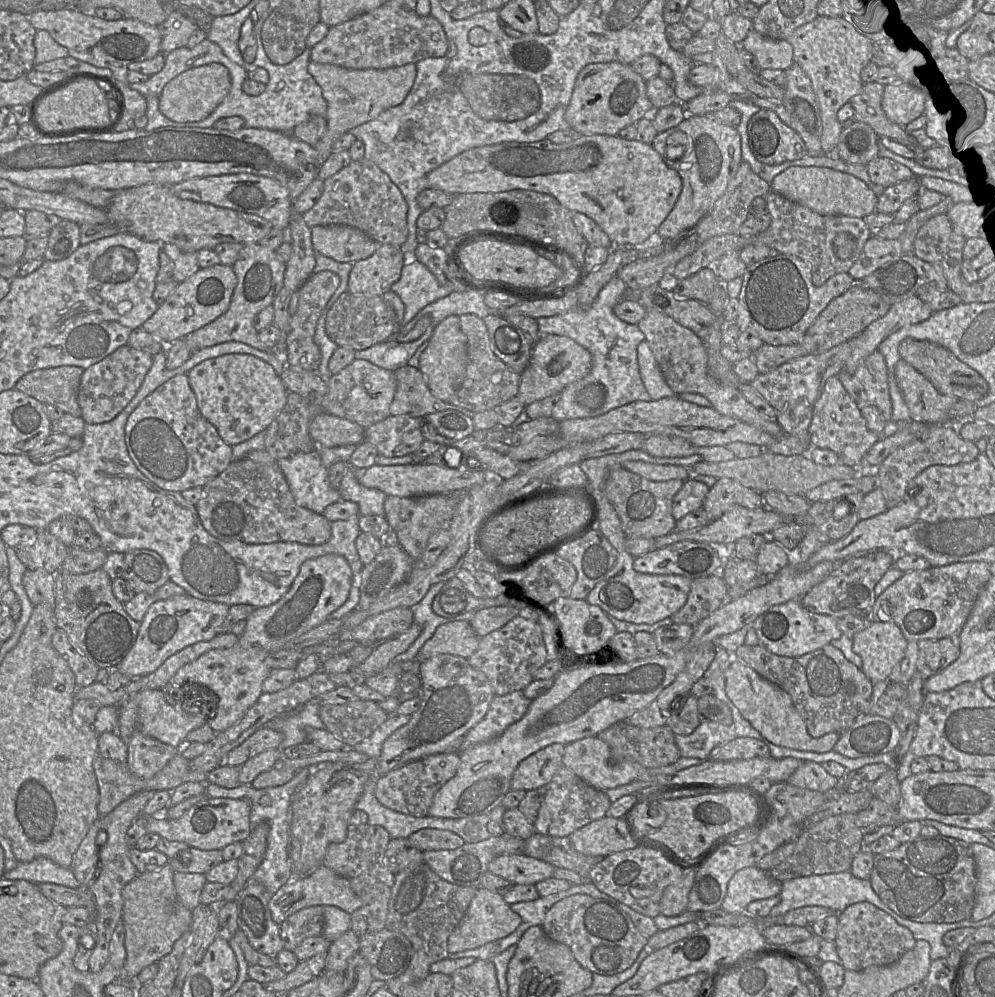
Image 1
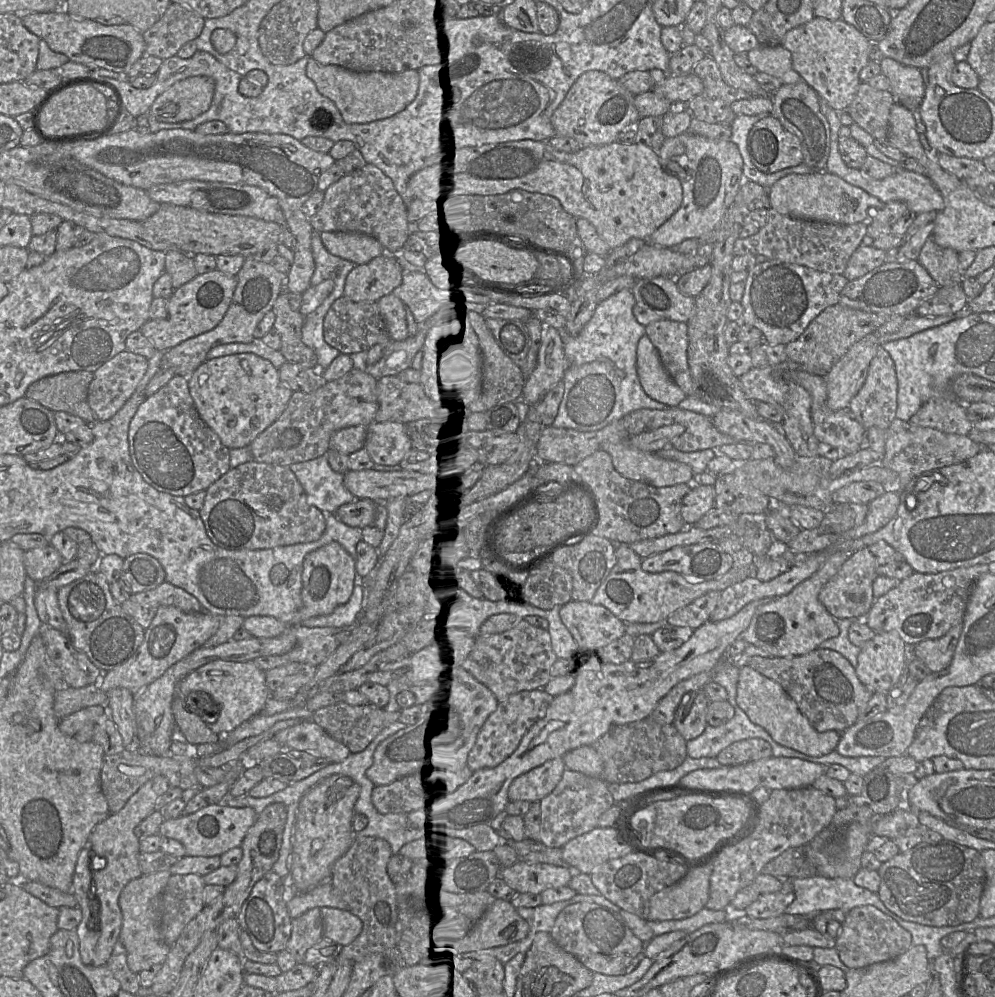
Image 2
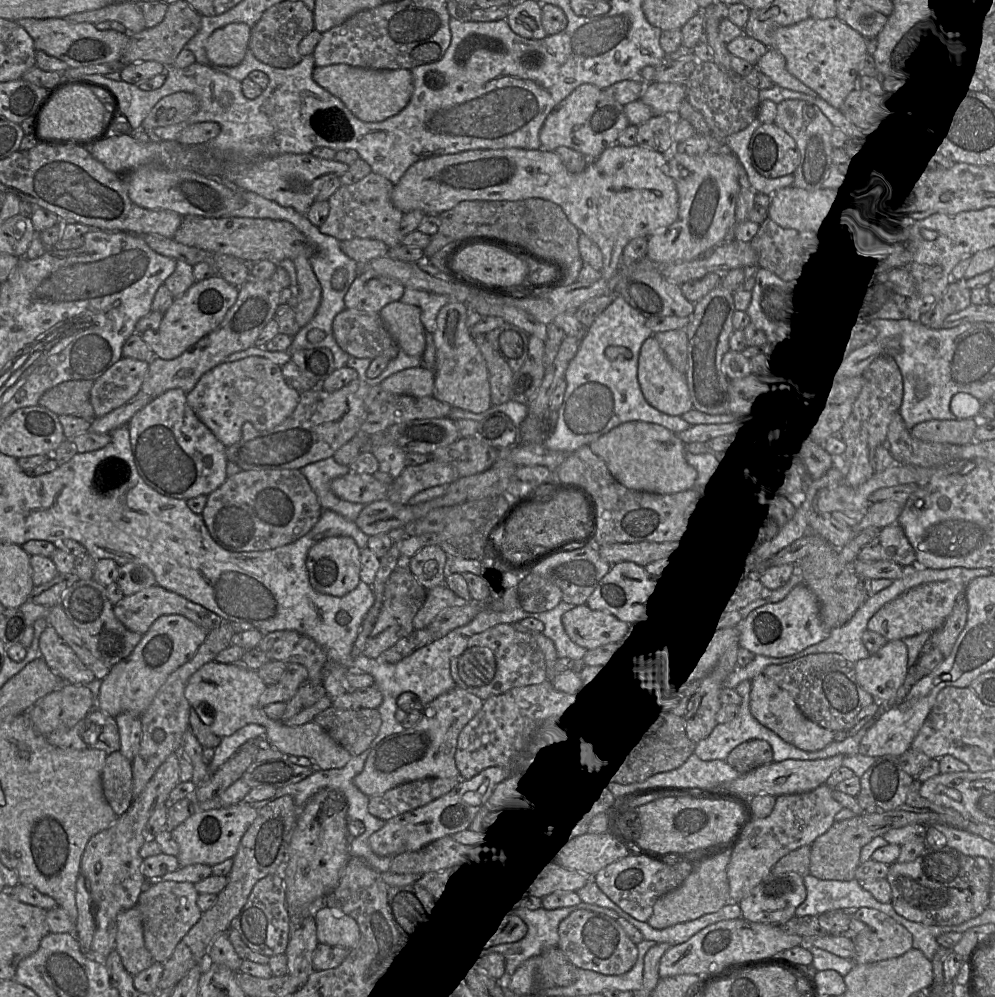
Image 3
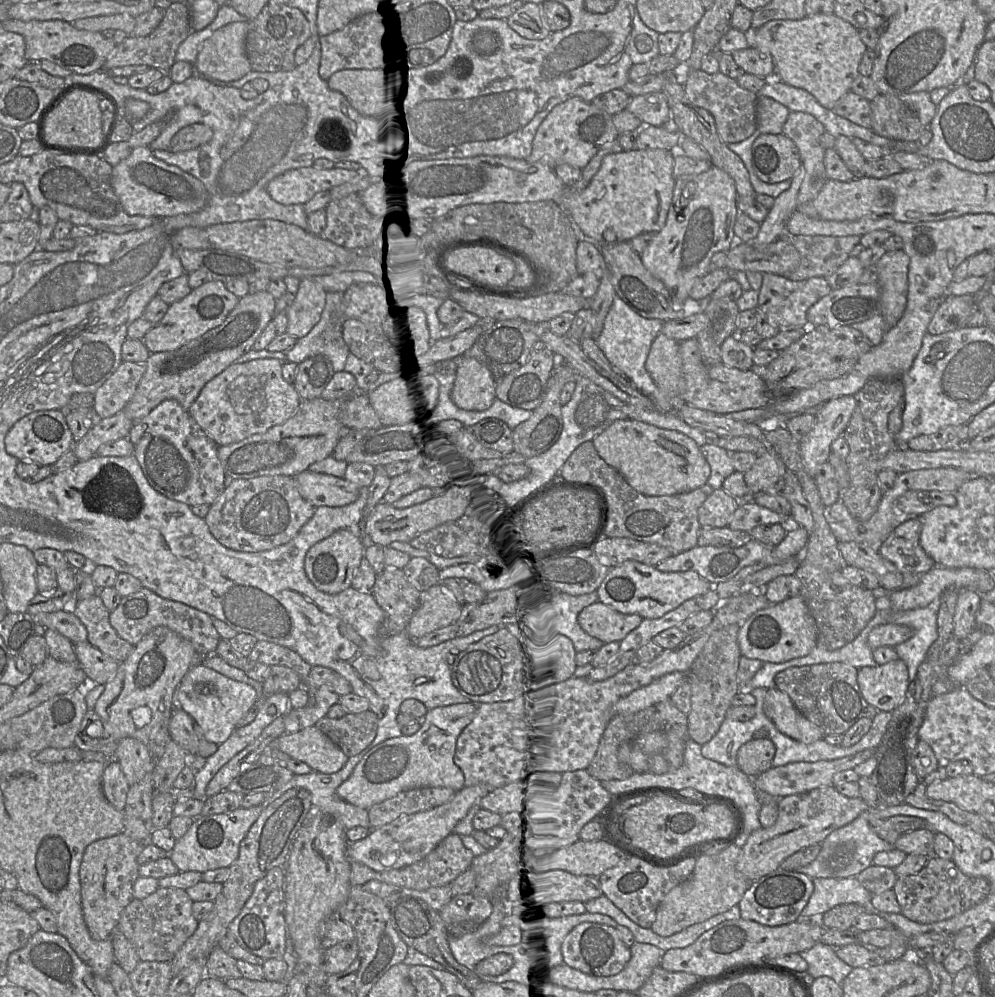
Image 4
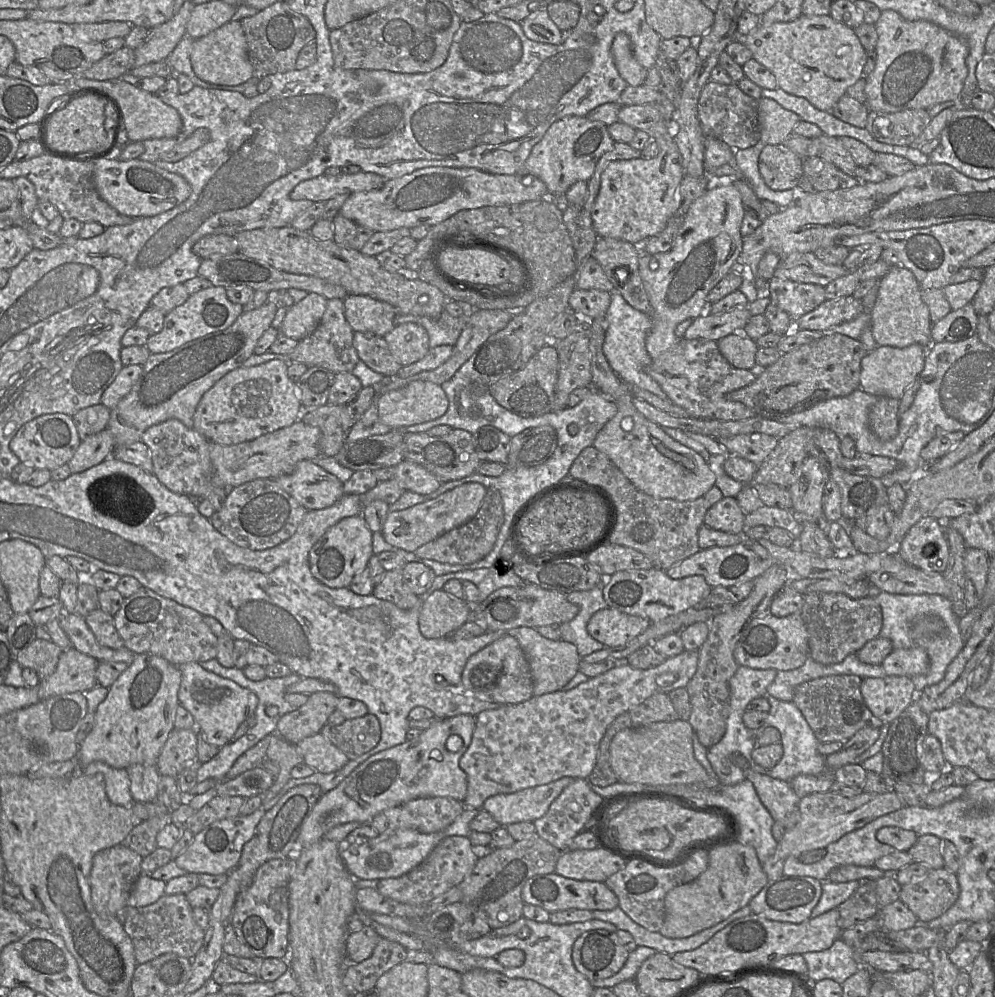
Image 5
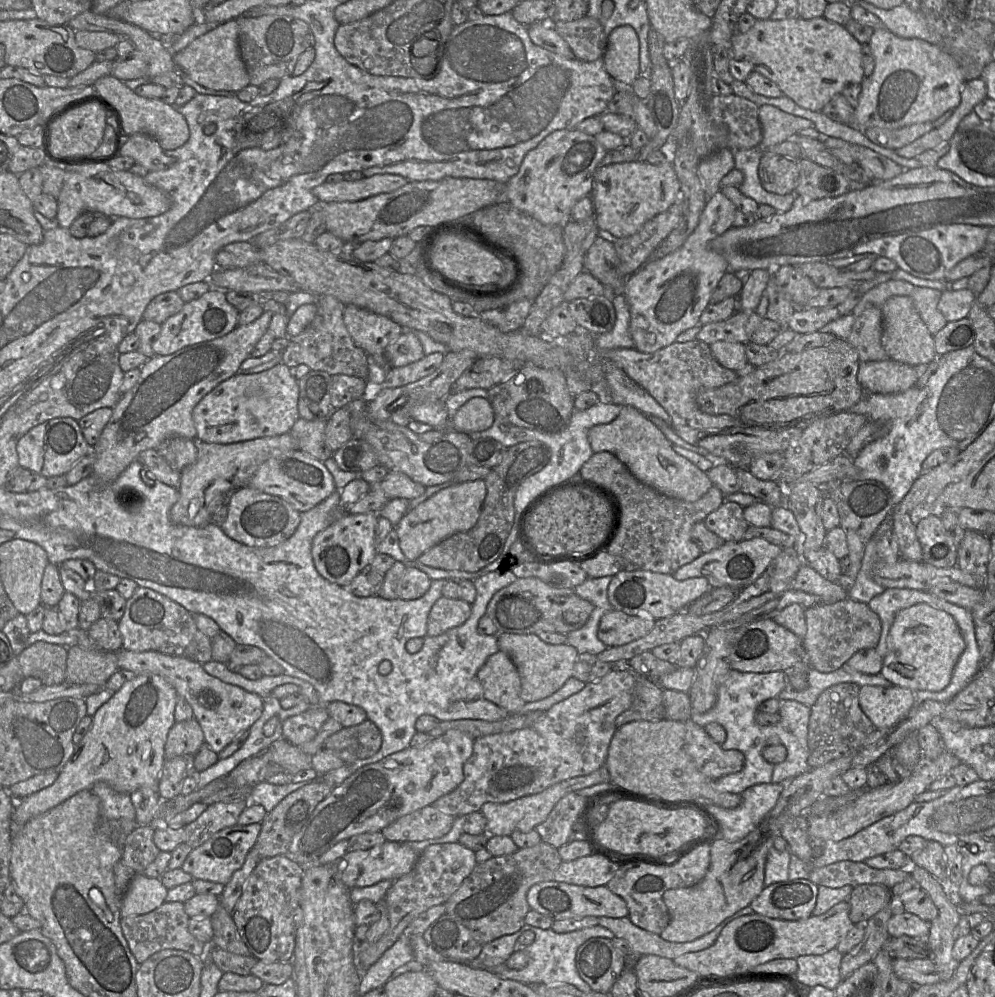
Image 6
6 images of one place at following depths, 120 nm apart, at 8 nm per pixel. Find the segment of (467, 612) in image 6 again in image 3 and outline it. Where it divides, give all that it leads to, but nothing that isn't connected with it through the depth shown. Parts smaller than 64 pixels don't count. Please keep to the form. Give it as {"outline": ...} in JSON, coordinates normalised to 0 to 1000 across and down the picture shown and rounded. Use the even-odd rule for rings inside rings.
{"outline":[[[447,586],[430,592],[426,606],[415,621],[417,632],[427,631],[436,620],[446,611],[457,608],[460,605],[468,605],[462,601]]]}

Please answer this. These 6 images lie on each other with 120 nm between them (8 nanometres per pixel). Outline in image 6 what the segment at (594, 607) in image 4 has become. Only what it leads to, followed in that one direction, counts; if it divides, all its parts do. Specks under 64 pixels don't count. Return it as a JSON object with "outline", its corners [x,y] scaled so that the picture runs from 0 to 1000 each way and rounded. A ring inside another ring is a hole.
{"outline":[[[615,611],[605,618],[600,638],[610,649],[625,648],[650,637],[659,623]]]}

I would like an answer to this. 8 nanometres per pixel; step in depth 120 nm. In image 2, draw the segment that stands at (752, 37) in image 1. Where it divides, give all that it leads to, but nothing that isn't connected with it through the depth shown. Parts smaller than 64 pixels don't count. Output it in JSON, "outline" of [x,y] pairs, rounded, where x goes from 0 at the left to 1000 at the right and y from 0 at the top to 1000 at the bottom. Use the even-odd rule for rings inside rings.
{"outline":[[[764,45],[752,51],[752,58],[762,71],[780,77],[786,84],[807,80],[797,68],[795,52],[786,45]]]}

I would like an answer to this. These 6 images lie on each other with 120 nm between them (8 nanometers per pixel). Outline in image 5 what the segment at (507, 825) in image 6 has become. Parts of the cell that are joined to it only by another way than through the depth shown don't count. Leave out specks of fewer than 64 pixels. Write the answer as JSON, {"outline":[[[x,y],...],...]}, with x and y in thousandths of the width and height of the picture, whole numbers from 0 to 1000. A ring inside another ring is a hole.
{"outline":[[[565,779],[551,786],[489,800],[483,811],[489,813],[503,828],[520,824],[536,824],[548,817],[554,805],[576,783]]]}

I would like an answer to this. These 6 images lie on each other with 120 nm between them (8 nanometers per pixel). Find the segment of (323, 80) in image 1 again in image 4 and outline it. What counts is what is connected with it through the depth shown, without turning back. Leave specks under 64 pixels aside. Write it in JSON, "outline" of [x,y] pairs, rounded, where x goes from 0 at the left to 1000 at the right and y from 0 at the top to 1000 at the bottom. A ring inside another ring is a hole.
{"outline":[[[367,67],[341,70],[329,79],[329,84],[332,89],[343,92],[362,114],[388,115],[398,111],[404,103],[404,89],[400,74],[389,68]]]}

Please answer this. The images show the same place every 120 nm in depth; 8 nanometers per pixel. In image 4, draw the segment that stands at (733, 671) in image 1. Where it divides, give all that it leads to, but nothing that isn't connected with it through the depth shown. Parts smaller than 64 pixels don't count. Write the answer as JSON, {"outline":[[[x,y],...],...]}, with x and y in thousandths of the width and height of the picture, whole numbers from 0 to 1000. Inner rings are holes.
{"outline":[[[782,690],[772,691],[768,715],[790,738],[810,746],[829,740],[827,733],[799,708],[795,700]]]}

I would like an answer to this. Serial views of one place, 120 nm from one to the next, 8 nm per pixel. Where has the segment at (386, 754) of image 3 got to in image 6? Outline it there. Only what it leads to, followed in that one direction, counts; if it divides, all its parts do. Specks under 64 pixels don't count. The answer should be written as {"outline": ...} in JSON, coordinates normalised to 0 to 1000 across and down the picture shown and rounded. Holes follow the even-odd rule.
{"outline":[[[453,731],[424,749],[410,749],[361,770],[342,787],[336,789],[332,796],[318,808],[307,827],[295,838],[289,858],[305,872],[313,870],[314,866],[318,866],[323,858],[341,844],[350,843],[363,836],[383,834],[400,820],[433,807],[458,791],[465,783],[465,767],[474,756],[475,745],[476,741],[470,736]]]}

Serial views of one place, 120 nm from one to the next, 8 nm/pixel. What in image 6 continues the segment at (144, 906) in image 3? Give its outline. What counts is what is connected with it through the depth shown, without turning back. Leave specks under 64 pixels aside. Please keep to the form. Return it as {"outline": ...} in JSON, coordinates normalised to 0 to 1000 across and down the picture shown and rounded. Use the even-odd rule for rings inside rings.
{"outline":[[[165,905],[159,911],[150,916],[122,920],[122,931],[139,967],[144,966],[155,956],[167,952],[186,954],[198,960],[204,960],[208,954],[208,948],[199,944],[189,932],[190,919],[183,905]]]}

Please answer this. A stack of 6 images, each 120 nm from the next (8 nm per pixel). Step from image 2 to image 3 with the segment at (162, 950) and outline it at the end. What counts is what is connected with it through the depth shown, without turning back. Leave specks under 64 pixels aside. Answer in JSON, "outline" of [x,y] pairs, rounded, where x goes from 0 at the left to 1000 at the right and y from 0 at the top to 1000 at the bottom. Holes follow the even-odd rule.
{"outline":[[[137,909],[118,918],[116,953],[121,958],[125,971],[133,979],[155,966],[145,947],[142,917]]]}

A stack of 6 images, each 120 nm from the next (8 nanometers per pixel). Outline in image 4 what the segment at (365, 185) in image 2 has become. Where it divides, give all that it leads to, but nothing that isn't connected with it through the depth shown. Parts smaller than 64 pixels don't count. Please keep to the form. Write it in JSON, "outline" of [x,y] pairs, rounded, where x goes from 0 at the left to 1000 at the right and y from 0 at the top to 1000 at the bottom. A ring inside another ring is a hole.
{"outline":[[[359,194],[333,201],[327,210],[329,226],[324,238],[350,251],[371,247],[391,225],[373,215]]]}

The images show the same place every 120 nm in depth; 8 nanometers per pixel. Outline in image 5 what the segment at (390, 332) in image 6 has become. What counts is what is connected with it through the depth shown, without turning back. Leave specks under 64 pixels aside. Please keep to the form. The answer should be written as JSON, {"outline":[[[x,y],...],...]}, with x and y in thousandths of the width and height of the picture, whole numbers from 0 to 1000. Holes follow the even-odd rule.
{"outline":[[[350,296],[345,303],[347,320],[356,333],[386,338],[399,326],[401,312],[389,303],[367,296]]]}

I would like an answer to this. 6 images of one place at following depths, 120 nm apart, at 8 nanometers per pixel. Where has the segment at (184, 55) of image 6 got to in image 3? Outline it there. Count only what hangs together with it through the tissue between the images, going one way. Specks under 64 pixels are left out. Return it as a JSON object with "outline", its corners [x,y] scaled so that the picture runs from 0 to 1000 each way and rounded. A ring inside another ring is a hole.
{"outline":[[[231,23],[217,29],[207,41],[207,55],[218,65],[234,67],[243,62],[253,28],[246,23]]]}

